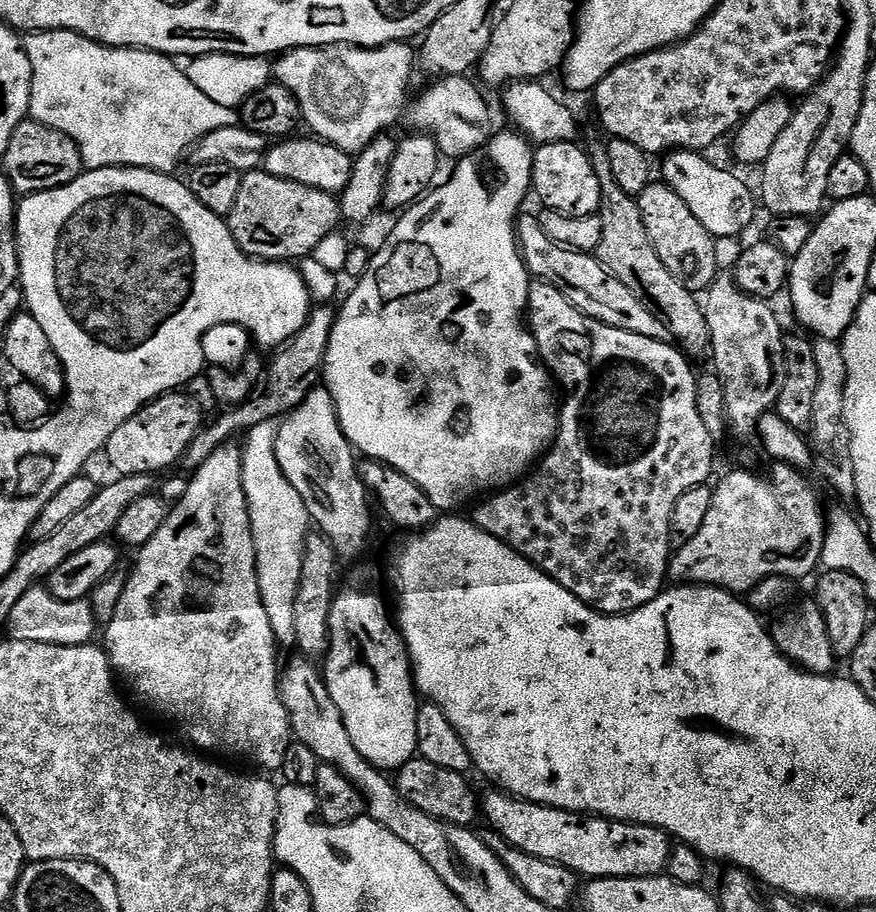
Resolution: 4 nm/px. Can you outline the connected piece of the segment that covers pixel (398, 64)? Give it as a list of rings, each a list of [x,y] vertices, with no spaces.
[[[408,42],[383,44],[380,48],[356,48],[353,44],[327,44],[325,48],[292,48],[275,61],[274,76],[292,91],[300,103],[300,114],[305,125],[312,127],[313,137],[327,140],[349,154],[359,154],[374,140],[381,139],[387,128],[392,128],[404,112],[408,100],[408,83],[418,56]]]

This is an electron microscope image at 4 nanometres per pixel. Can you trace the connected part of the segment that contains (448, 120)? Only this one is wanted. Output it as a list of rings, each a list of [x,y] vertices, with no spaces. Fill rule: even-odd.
[[[462,76],[437,79],[436,85],[416,104],[417,122],[436,141],[445,157],[459,158],[485,147],[494,132],[492,112],[483,94],[470,81]]]

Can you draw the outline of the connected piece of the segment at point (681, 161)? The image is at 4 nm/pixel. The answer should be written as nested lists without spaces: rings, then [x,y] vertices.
[[[672,150],[663,157],[664,160],[664,176],[663,183],[674,190],[674,194],[678,194],[678,198],[682,198],[682,202],[686,202],[686,206],[690,206],[690,214],[694,214],[694,218],[698,218],[698,222],[702,222],[702,226],[706,226],[706,230],[714,238],[720,236],[736,236],[739,232],[744,232],[752,224],[752,219],[756,216],[756,204],[758,208],[758,200],[752,192],[735,176],[732,172],[727,172],[724,168],[719,168],[716,164],[711,164],[708,160],[703,160],[701,153],[696,150]]]

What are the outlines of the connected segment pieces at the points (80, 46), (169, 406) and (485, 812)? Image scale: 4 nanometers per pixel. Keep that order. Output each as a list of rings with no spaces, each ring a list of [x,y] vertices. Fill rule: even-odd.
[[[34,32],[23,37],[24,53],[30,58],[32,67],[32,93],[30,94],[30,106],[28,107],[31,119],[42,122],[62,134],[66,134],[78,146],[78,150],[84,159],[85,169],[93,168],[149,168],[152,172],[175,173],[180,159],[187,157],[192,147],[212,130],[240,124],[240,114],[236,108],[227,108],[214,98],[206,98],[202,90],[198,90],[196,82],[192,80],[183,67],[179,68],[177,61],[171,56],[163,56],[160,52],[151,52],[145,48],[107,48],[105,44],[99,44],[88,40],[85,36],[79,36],[76,32]]]
[[[183,391],[170,392],[166,396],[160,396],[158,399],[145,404],[142,410],[138,410],[129,420],[122,422],[122,426],[118,426],[118,430],[114,430],[114,434],[110,434],[106,449],[108,464],[116,471],[117,477],[155,477],[156,472],[164,472],[167,468],[174,467],[176,463],[179,465],[183,461],[185,454],[188,453],[189,446],[194,442],[196,435],[200,433],[201,427],[202,413],[200,407]]]
[[[500,790],[492,791],[496,792],[482,800],[482,816],[488,819],[487,827],[491,831],[512,847],[534,854],[534,858],[566,866],[581,877],[659,876],[667,869],[668,860],[672,857],[673,841],[662,828],[548,808]]]

